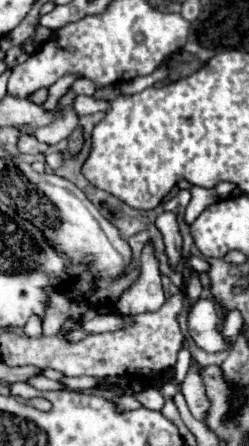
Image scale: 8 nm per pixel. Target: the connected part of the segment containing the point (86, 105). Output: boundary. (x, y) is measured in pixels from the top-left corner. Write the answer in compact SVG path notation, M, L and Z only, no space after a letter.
M76 96L72 106L74 106L74 112L78 116L86 116L86 114L94 114L94 112L106 110L106 106L110 106L110 104L102 102L102 100L94 100L92 96Z

